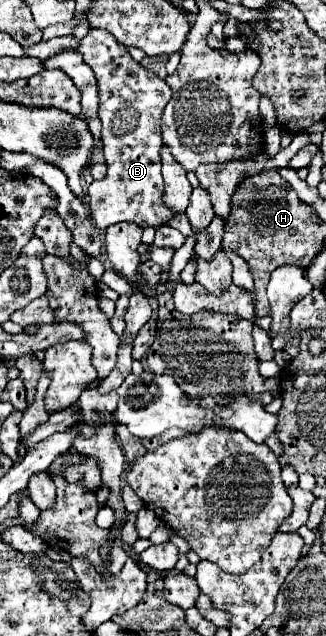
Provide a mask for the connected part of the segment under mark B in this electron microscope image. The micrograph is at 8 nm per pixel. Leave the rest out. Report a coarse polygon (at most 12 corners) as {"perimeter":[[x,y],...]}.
{"perimeter":[[106,30],[78,52],[98,80],[108,174],[94,224],[160,226],[170,86]]}

